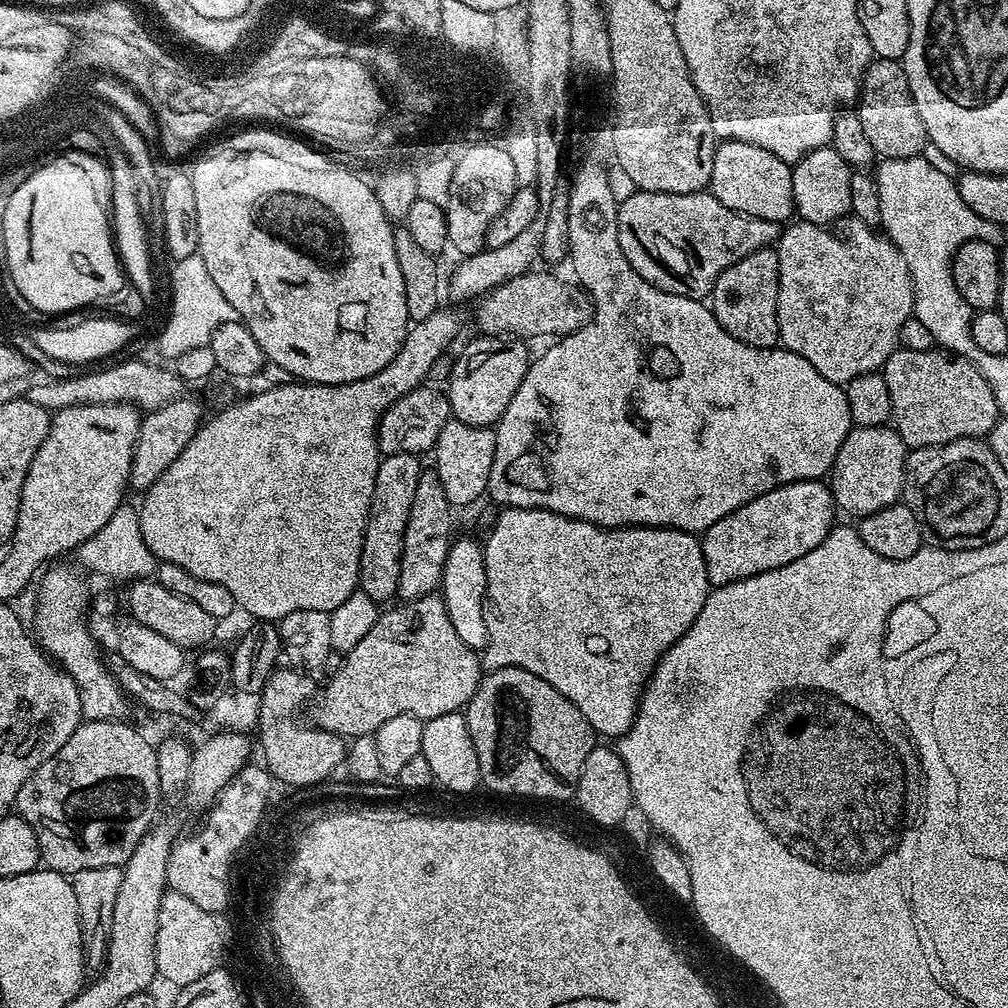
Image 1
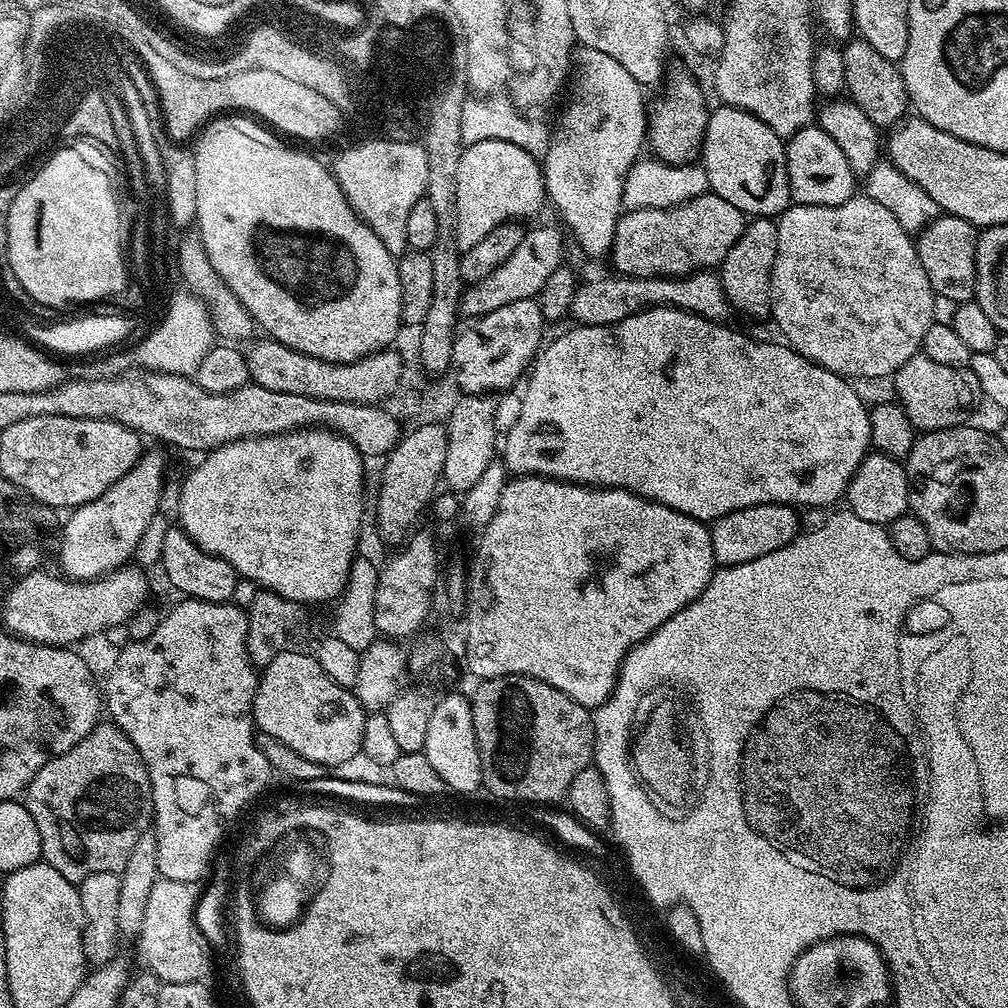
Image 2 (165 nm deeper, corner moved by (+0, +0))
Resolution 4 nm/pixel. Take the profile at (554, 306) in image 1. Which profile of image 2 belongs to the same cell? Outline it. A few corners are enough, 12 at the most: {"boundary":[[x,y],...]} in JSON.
{"boundary":[[715,271],[611,274],[573,294],[577,325],[619,326],[645,308],[685,308],[727,321]]}

